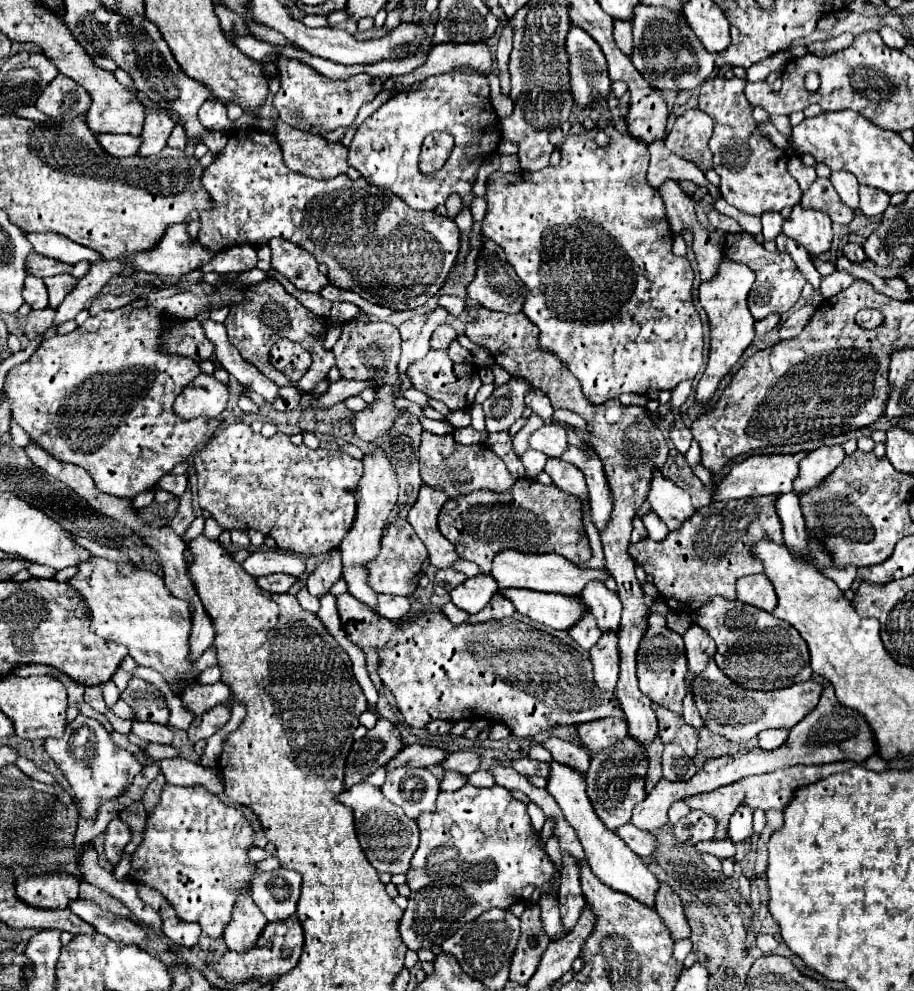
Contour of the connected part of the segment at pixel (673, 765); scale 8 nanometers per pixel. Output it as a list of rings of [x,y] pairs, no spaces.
[[[666,745],[662,753],[662,777],[668,781],[688,781],[696,773],[692,759],[684,755],[680,745]]]

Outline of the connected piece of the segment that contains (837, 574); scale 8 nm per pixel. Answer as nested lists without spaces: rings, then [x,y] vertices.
[[[848,565],[848,567],[824,567],[822,573],[826,577],[830,577],[832,581],[838,583],[838,587],[842,587],[844,591],[852,587],[854,579],[856,579],[856,567]]]

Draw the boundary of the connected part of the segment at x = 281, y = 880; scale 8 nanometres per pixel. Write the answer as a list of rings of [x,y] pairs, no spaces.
[[[276,869],[270,873],[256,873],[252,877],[252,899],[268,921],[286,919],[296,913],[302,877],[290,869]]]

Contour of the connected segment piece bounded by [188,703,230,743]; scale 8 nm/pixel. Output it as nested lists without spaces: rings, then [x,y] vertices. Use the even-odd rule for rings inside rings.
[[[216,705],[210,711],[194,717],[190,729],[188,729],[188,739],[190,743],[196,743],[200,739],[208,739],[210,735],[214,735],[218,729],[222,729],[230,719],[230,705]]]

